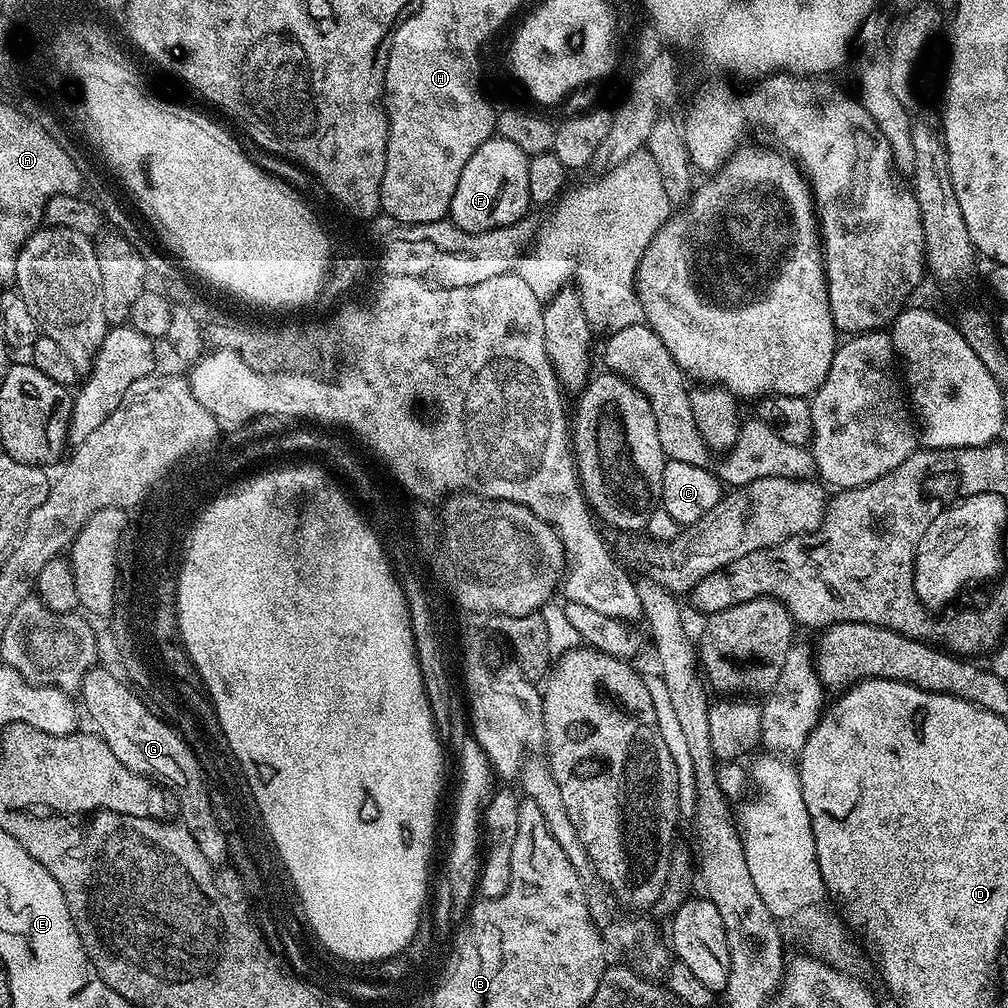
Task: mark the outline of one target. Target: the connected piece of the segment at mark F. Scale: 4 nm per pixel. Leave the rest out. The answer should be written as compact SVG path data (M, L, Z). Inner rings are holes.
M503 138L482 142L458 178L450 209L451 223L467 232L485 232L525 219L530 209L526 186L528 157L522 150L518 150L518 146L514 146L514 142Z

